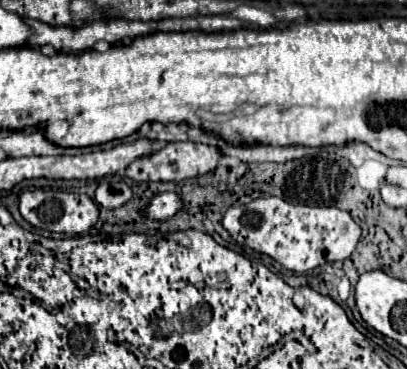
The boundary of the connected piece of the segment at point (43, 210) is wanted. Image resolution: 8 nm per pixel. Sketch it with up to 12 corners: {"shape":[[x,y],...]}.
{"shape":[[21,193],[33,227],[79,235],[99,217],[91,197]]}

